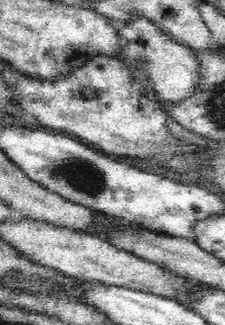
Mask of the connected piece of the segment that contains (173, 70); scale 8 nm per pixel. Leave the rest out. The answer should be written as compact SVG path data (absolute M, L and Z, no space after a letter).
M144 18L133 20L131 24L115 22L115 27L122 35L122 47L128 59L147 59L151 63L150 77L159 97L167 101L178 101L193 92L198 78L198 65L193 57L193 50L169 40L154 24Z

